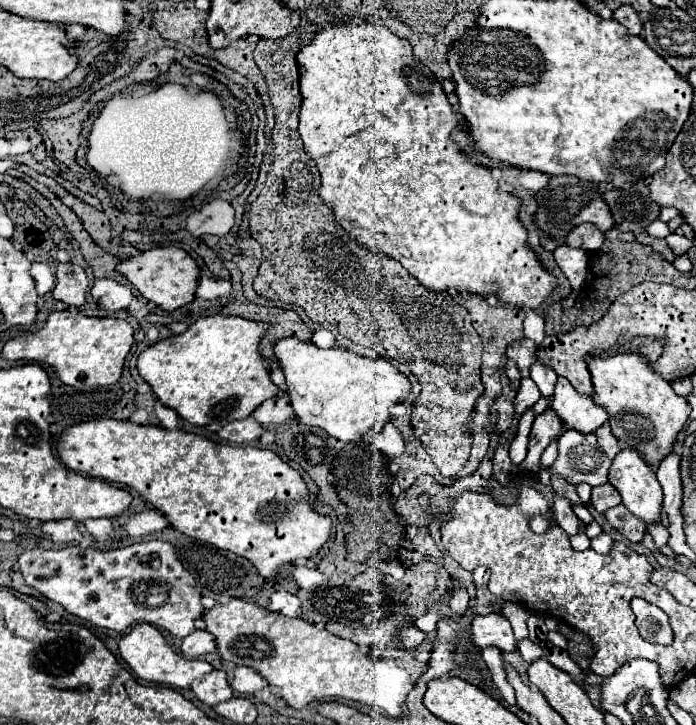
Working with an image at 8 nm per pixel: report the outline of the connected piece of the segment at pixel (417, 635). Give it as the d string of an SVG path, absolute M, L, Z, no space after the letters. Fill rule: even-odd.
M406 627L406 629L402 631L402 635L400 635L400 643L402 643L406 649L418 647L418 645L422 643L422 639L424 639L424 633L420 633L420 629L416 629L416 627Z

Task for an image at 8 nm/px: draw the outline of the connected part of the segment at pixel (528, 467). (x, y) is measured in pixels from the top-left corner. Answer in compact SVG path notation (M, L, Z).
M552 407L544 409L544 413L540 413L532 425L532 433L530 433L530 445L528 445L528 455L526 459L520 463L520 471L532 471L532 475L538 473L538 465L540 465L540 455L542 451L556 441L562 433L566 431L564 421L556 415L556 411Z

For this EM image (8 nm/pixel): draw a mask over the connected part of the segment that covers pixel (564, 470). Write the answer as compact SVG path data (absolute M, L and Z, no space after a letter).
M574 429L558 439L558 459L544 473L548 479L558 475L572 485L584 481L596 487L608 481L610 463L604 451L600 451L594 433L584 435Z

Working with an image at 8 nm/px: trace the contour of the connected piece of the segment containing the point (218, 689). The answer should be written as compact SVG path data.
M212 671L208 675L204 675L202 679L196 679L190 689L194 691L194 695L204 703L204 705L216 705L220 701L228 701L234 691L226 679L226 673L224 671Z

